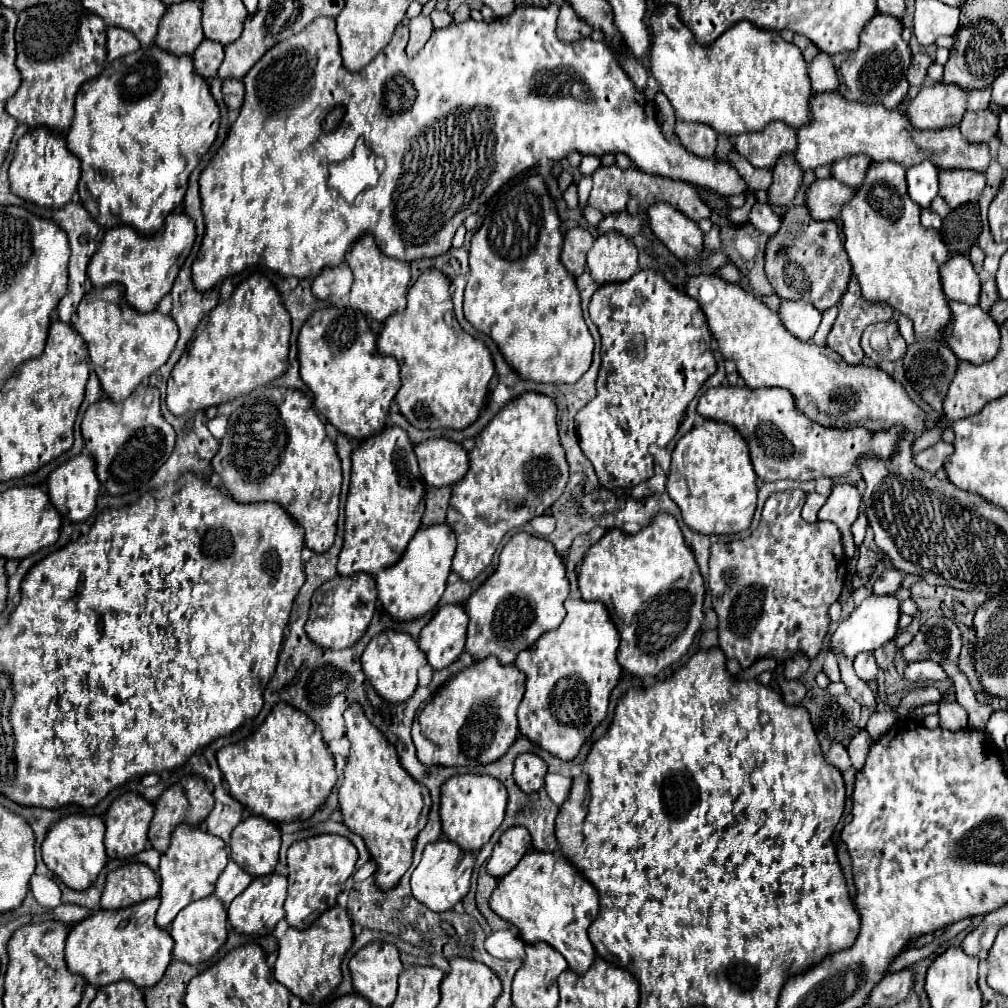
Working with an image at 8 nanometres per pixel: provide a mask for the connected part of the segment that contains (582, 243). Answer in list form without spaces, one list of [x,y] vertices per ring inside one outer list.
[[[574,227],[564,237],[564,249],[562,249],[562,263],[572,275],[582,275],[586,269],[586,255],[594,243],[594,237],[584,227]]]

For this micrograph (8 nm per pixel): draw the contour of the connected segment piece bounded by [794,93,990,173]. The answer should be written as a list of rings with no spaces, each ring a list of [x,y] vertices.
[[[812,93],[810,117],[812,123],[798,129],[798,147],[794,153],[802,169],[832,165],[836,159],[856,153],[864,153],[872,161],[896,161],[904,167],[930,159],[940,169],[974,169],[980,173],[988,169],[990,153],[986,143],[966,141],[958,127],[918,131],[910,127],[900,109],[886,109],[882,103],[864,105],[858,101],[846,101],[838,93]]]

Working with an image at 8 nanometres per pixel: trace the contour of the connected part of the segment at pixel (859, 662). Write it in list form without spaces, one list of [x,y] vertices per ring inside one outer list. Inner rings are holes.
[[[860,653],[856,659],[854,659],[854,669],[856,669],[856,675],[864,681],[874,681],[876,673],[878,673],[878,665],[876,665],[876,659],[872,653]]]

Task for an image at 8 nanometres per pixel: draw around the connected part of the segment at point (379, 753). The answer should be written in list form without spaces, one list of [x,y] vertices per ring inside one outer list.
[[[352,703],[344,711],[344,721],[346,737],[350,741],[350,755],[344,767],[344,781],[338,789],[340,813],[344,825],[366,841],[366,847],[376,863],[374,877],[378,889],[390,891],[400,883],[402,875],[412,865],[416,835],[428,821],[430,793],[400,767],[396,749],[366,719],[360,703]]]

